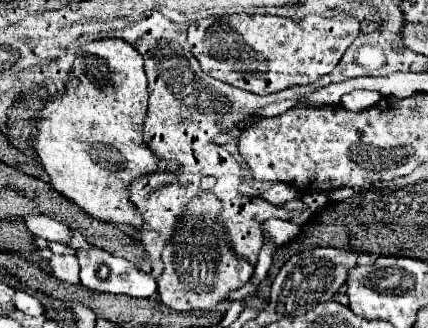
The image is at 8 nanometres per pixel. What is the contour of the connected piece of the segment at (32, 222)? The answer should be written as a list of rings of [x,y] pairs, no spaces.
[[[30,215],[30,217],[24,217],[24,225],[34,233],[34,235],[40,235],[48,241],[58,241],[58,243],[66,243],[72,235],[68,231],[66,225],[62,225],[60,221],[52,219],[52,217],[46,217],[46,215]]]

